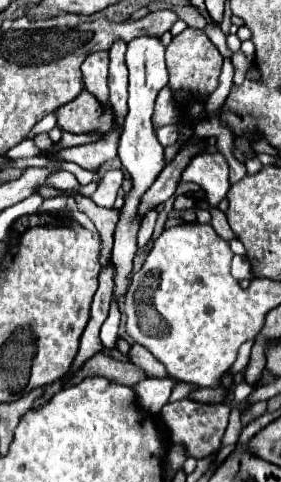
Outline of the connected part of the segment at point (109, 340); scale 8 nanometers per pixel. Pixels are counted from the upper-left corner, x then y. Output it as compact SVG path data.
M113 301L111 303L111 311L109 311L109 319L101 327L101 341L103 341L103 345L107 349L117 349L119 321L121 321L121 311L119 311L119 305Z

